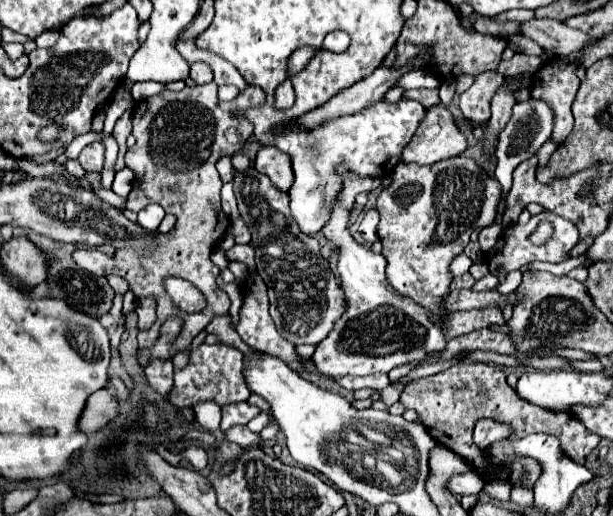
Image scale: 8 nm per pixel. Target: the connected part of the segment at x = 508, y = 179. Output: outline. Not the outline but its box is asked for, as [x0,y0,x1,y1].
[494,99,551,207]

